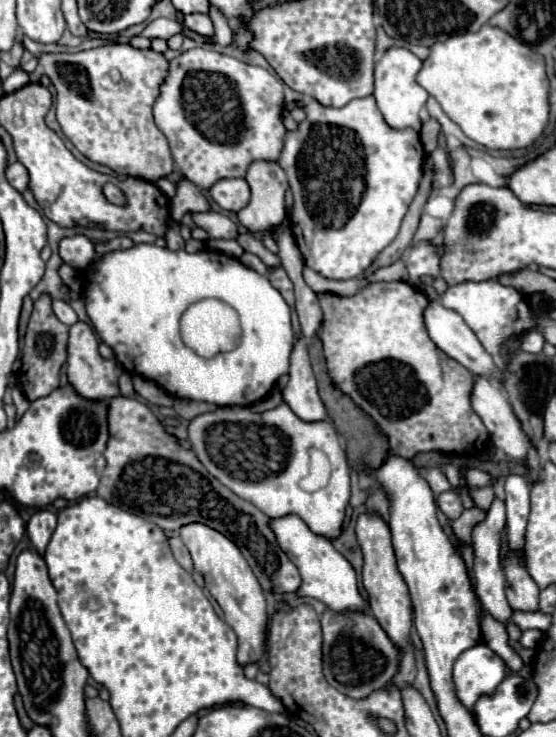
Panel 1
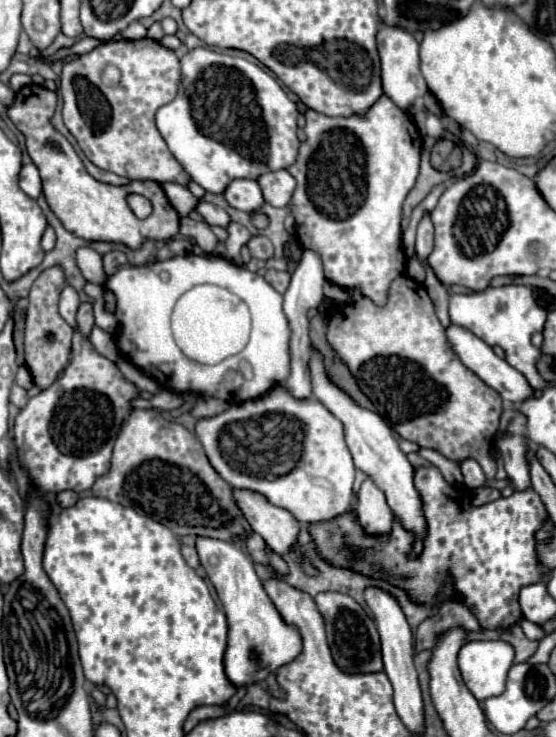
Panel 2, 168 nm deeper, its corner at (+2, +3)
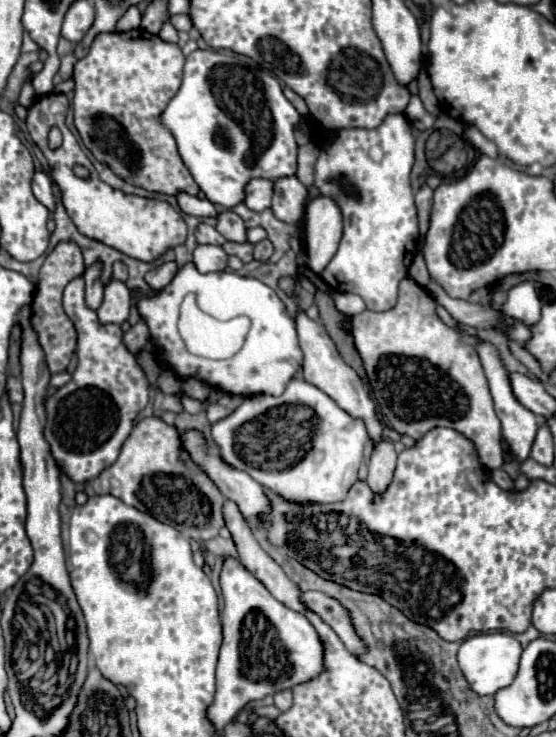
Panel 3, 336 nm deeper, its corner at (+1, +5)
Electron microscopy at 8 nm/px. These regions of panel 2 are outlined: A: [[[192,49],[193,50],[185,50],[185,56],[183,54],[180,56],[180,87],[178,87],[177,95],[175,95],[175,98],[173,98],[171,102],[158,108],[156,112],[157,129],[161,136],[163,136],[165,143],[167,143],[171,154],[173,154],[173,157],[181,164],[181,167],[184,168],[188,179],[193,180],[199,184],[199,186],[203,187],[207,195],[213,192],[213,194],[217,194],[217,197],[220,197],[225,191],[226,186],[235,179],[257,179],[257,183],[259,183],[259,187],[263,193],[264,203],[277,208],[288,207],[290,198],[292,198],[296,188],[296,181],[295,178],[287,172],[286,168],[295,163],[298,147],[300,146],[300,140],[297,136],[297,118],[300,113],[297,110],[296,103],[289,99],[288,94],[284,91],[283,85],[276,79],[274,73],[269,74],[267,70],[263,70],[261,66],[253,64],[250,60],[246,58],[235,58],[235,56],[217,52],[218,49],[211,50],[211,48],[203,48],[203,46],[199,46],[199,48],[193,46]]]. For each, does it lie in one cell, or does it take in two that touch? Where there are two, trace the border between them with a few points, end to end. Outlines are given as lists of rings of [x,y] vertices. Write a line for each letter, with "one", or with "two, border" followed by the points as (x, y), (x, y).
A: two, border (285, 169), (267, 171), (261, 173), (256, 178)

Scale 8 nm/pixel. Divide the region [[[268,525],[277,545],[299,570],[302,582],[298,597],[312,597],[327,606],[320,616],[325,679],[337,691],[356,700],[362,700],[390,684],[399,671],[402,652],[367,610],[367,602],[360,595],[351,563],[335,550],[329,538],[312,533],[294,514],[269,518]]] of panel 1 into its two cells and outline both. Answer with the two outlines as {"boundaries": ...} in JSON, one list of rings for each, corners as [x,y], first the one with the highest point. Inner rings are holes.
{"boundaries":[[[[294,514],[269,518],[268,525],[276,537],[277,545],[299,570],[302,582],[298,597],[312,597],[337,612],[367,611],[367,602],[360,595],[358,579],[351,563],[335,550],[329,538],[312,533],[303,520]]],[[[326,608],[320,616],[320,624],[323,675],[337,691],[362,700],[392,682],[399,671],[402,652],[368,610],[337,612]]]]}

